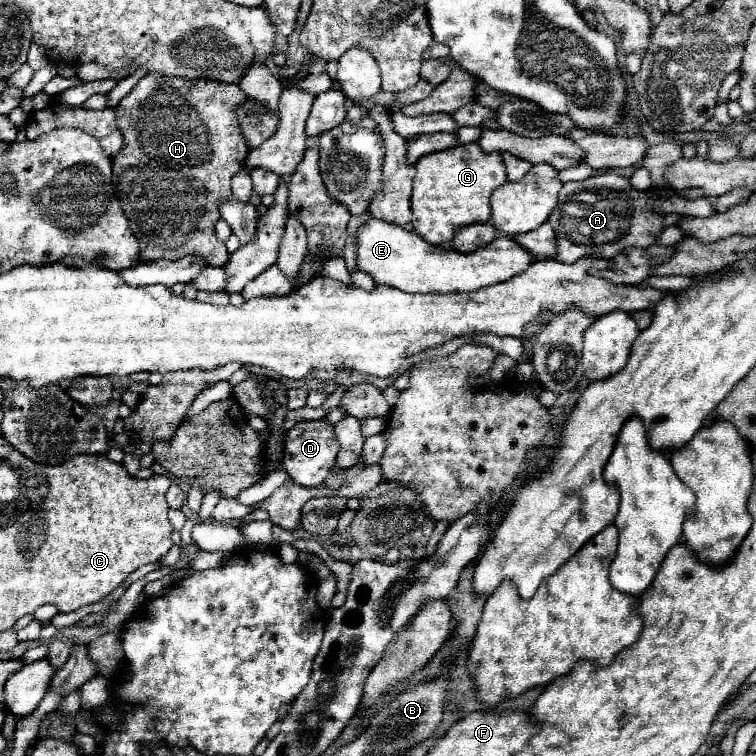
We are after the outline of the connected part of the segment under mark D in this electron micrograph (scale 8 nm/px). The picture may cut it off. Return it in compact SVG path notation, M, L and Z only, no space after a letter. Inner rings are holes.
M305 420L295 424L285 436L283 468L293 478L293 482L309 488L319 486L333 472L337 452L339 446L337 446L337 436L333 432L333 424L329 424L327 420Z

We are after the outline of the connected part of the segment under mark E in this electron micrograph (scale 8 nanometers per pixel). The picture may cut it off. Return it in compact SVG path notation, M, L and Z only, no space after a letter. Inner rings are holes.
M371 218L357 232L357 266L373 276L377 284L391 284L405 292L473 292L497 282L505 282L511 276L525 272L531 264L531 254L517 246L511 236L497 236L485 248L477 252L457 252L451 248L439 248L425 242L417 232L407 232L397 224Z

